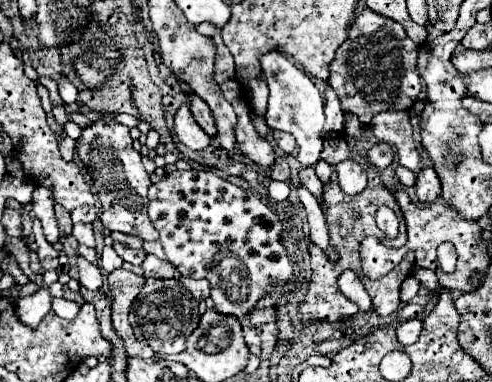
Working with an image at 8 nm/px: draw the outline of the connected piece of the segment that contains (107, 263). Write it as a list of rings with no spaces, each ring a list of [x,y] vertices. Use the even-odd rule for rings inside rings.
[[[105,246],[103,252],[101,252],[101,266],[103,266],[103,270],[109,274],[109,272],[121,268],[121,264],[123,264],[123,260],[117,258],[117,252],[111,246]]]

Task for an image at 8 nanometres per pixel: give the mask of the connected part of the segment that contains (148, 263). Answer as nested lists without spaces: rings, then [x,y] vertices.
[[[149,254],[143,262],[143,272],[145,272],[145,278],[173,278],[175,268],[169,262]]]

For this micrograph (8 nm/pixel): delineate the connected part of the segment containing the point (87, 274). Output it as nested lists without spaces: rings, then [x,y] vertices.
[[[79,258],[77,266],[81,272],[81,286],[85,286],[87,290],[99,290],[103,284],[99,268],[95,264],[89,264],[85,258]]]

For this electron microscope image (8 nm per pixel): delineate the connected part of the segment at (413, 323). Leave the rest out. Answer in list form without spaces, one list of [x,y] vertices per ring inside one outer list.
[[[419,318],[405,320],[405,322],[397,328],[397,338],[399,338],[401,344],[407,346],[407,344],[413,344],[413,342],[419,338],[421,330],[423,330],[423,322],[421,322]]]

